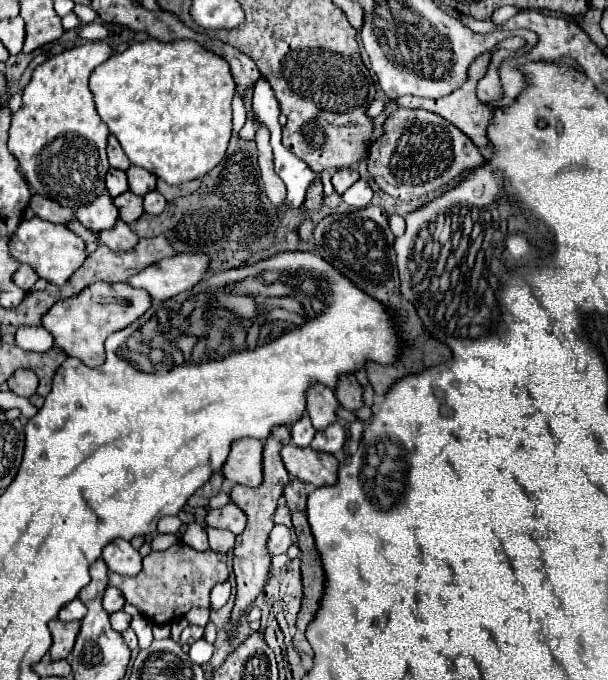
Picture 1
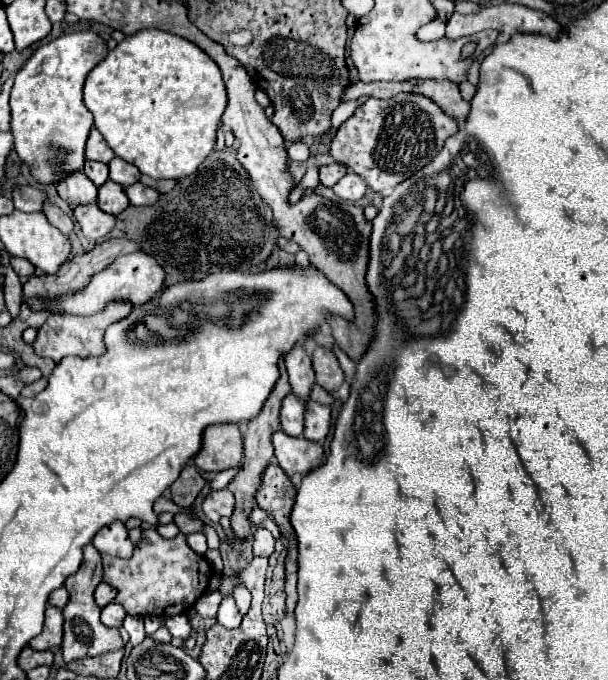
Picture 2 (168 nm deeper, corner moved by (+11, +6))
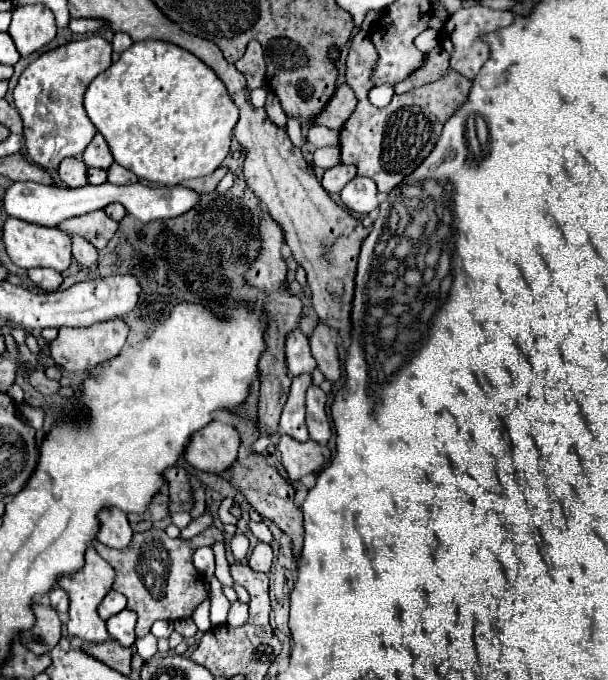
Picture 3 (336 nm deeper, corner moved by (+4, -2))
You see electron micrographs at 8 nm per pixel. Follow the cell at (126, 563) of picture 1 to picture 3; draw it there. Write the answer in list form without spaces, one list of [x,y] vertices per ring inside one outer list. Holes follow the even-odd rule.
[[[108,508],[100,512],[100,530],[98,540],[110,548],[128,548],[132,540],[132,528],[128,524],[128,518],[122,510]]]

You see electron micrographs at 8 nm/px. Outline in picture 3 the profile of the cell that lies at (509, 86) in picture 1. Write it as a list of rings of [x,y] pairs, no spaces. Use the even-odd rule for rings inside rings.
[[[470,6],[470,8],[460,8],[456,14],[452,14],[440,36],[442,36],[442,46],[444,50],[452,56],[450,58],[450,66],[468,76],[470,80],[474,80],[474,76],[478,74],[478,70],[482,68],[482,64],[488,60],[488,46],[480,40],[480,34],[486,34],[486,32],[494,32],[498,30],[500,26],[508,26],[510,22],[514,22],[514,14],[508,12],[508,10],[490,10],[490,8],[484,8],[484,6]]]

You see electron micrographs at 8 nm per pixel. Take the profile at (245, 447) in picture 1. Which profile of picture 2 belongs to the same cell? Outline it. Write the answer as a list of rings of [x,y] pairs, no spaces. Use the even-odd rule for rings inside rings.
[[[235,424],[209,426],[203,434],[201,452],[195,456],[195,466],[203,472],[223,472],[239,468],[243,458],[243,436]]]

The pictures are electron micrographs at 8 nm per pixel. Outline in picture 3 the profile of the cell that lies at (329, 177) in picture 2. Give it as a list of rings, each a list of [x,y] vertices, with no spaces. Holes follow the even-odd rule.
[[[338,164],[338,166],[332,166],[324,172],[324,178],[322,178],[322,186],[328,194],[336,194],[340,192],[352,178],[356,176],[356,166],[346,166],[346,164]]]

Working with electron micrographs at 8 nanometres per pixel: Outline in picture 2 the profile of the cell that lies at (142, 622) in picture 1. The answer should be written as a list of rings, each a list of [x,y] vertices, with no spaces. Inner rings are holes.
[[[127,616],[125,622],[123,622],[123,628],[129,632],[133,646],[141,644],[143,638],[147,636],[145,630],[143,630],[143,618],[141,618],[141,616]]]

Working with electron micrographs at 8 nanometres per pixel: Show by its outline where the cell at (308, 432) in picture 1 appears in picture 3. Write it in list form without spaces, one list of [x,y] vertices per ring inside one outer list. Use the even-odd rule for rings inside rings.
[[[300,374],[292,378],[290,394],[288,394],[288,400],[284,404],[284,410],[278,422],[278,432],[288,434],[298,442],[308,440],[308,430],[304,422],[304,398],[306,398],[306,390],[310,384],[312,384],[310,374]]]

